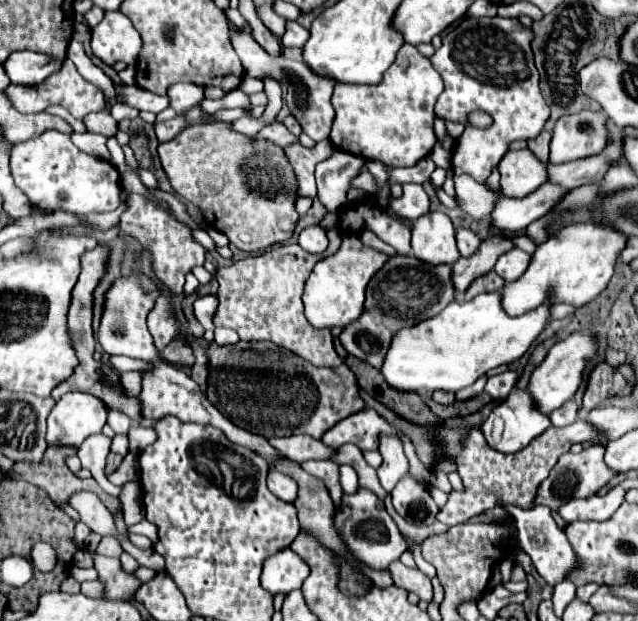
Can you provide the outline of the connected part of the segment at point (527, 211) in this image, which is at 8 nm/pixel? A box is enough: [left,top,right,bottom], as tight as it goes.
[490,183,568,233]

